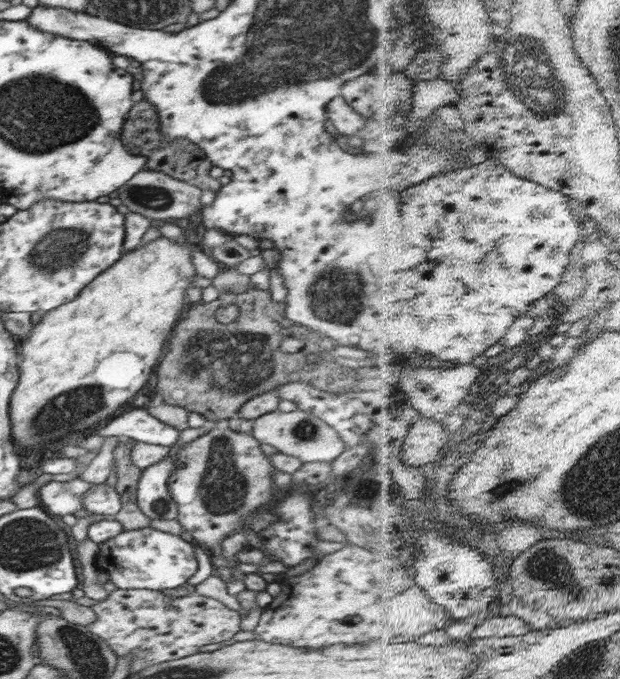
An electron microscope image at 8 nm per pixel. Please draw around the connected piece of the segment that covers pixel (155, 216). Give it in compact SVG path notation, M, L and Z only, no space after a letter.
M149 168L137 172L132 179L122 186L118 190L118 198L122 201L122 205L130 209L131 213L145 216L152 222L158 220L175 222L188 218L203 208L201 190L192 182L174 179L173 176L166 176L162 172L152 172Z

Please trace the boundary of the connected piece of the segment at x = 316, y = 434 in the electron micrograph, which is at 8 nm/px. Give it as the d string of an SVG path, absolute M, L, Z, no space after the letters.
M299 409L282 412L276 410L253 419L251 435L262 444L270 444L280 453L293 456L305 462L330 462L336 460L346 449L338 432L312 413Z

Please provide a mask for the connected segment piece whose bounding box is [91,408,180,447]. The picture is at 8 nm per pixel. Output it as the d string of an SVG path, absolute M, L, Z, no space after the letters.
M133 408L119 417L114 417L106 426L92 431L91 434L105 437L117 436L121 439L134 439L146 444L170 447L178 440L180 431L160 422L144 408Z

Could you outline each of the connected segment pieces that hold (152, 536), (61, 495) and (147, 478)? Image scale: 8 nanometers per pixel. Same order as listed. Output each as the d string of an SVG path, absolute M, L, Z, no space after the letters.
M152 527L121 531L114 538L101 542L95 556L95 565L99 572L104 571L108 574L112 584L124 590L146 588L164 591L178 588L190 580L198 570L194 543L183 540L180 535L162 532Z
M81 478L70 482L51 481L39 490L38 500L47 512L66 516L66 514L74 514L77 510L84 509L83 496L94 486L98 485L92 485Z
M163 458L160 462L142 469L137 487L138 506L154 520L177 518L177 502L171 497L166 483L177 469L177 458Z

